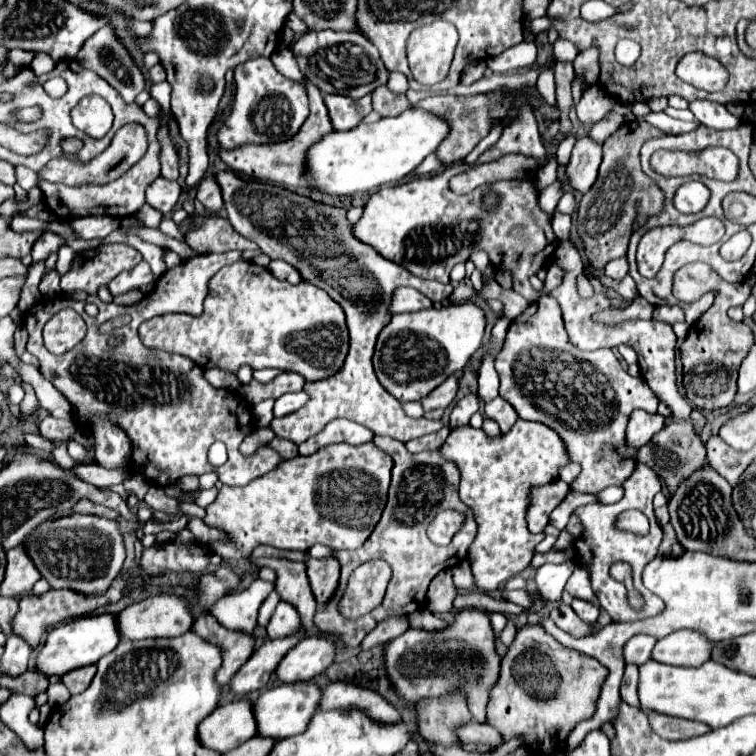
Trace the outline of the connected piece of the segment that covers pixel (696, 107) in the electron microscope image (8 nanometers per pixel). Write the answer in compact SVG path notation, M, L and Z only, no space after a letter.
M693 101L689 105L689 109L693 111L695 119L701 125L707 125L711 129L735 129L741 125L741 119L731 115L725 105L721 103L711 103L711 101Z

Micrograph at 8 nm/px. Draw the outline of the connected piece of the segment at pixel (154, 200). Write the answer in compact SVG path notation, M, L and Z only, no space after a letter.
M165 177L155 179L149 187L147 187L147 203L155 209L159 209L161 213L169 213L177 199L181 195L181 187L177 181L169 181Z

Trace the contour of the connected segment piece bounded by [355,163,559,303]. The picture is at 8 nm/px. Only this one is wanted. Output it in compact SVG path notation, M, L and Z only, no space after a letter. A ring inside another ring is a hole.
M455 163L431 177L417 177L409 183L377 189L355 225L357 239L373 245L385 259L403 265L413 275L441 283L449 283L449 273L457 263L467 263L473 251L483 249L497 271L511 271L513 291L523 295L529 303L535 303L541 293L531 287L529 277L539 273L553 257L559 243L551 227L553 213L547 215L539 207L537 177L497 181L469 195L451 193L449 179L469 167L467 163ZM485 193L495 193L499 197L499 203L489 211L483 209ZM513 225L525 225L525 229L529 229L529 241L521 241L521 237L513 233Z

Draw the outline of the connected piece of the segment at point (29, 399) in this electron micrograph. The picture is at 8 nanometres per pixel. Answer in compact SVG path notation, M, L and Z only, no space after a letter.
M23 383L23 389L25 389L25 399L23 399L23 403L19 405L19 407L21 407L21 415L35 415L35 411L39 409L39 401L37 401L37 397L35 397L35 391L33 391L33 387L27 385L27 383Z

